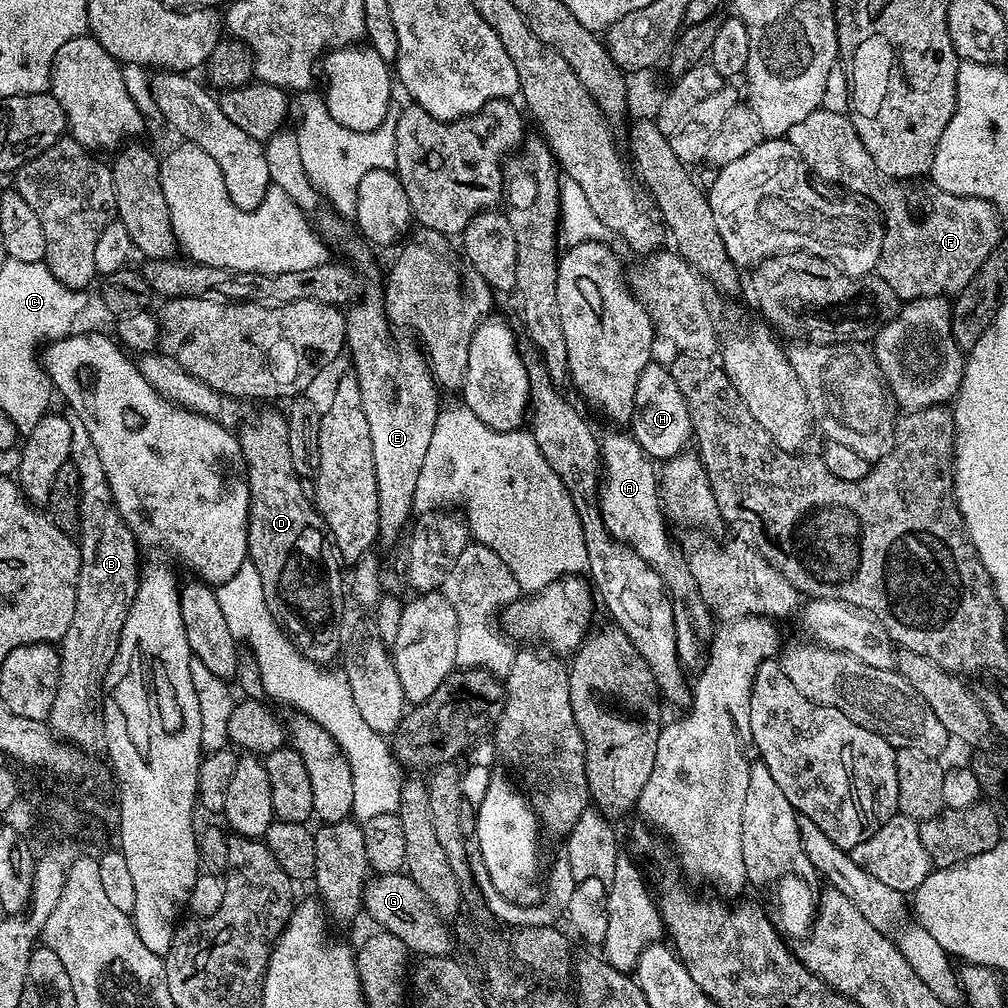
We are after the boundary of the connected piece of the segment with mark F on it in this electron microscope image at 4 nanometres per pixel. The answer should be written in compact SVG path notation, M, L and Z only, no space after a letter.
M819 107L806 114L798 126L790 126L786 138L794 150L798 150L804 167L817 181L837 184L848 192L865 196L860 197L865 201L873 200L868 202L879 209L884 222L882 254L876 263L875 275L880 276L902 302L931 296L955 297L967 286L970 278L978 274L982 262L990 258L1002 238L998 210L982 198L937 191L936 197L928 204L928 213L921 220L915 220L908 196L904 193L905 185L891 176L884 176L882 170L874 166L870 150L862 146L858 130L845 114L831 113Z

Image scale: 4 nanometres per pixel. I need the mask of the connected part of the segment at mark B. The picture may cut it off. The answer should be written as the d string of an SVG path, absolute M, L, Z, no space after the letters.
M75 414L69 415L68 421L68 459L78 470L80 483L80 573L74 618L70 618L70 630L66 630L64 639L58 644L60 685L58 694L54 694L54 706L50 706L47 723L61 737L91 750L104 739L104 679L110 662L114 662L126 614L142 588L142 552L130 526L126 526L122 514L118 514L114 494L110 494L110 482L106 482L106 470L102 470L98 450L90 439L90 430L82 426Z

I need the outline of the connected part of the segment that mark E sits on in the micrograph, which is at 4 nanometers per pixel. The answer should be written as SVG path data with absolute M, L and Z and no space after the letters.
M380 298L363 300L353 303L347 309L344 339L347 351L349 353L352 351L352 364L356 367L354 375L360 381L362 410L366 414L366 422L370 422L370 446L374 446L374 474L378 482L378 530L380 531L378 540L379 543L392 544L400 535L401 537L405 535L413 515L414 486L417 485L418 474L421 473L422 462L425 461L426 450L429 449L435 420L442 409L442 402L440 402L442 392L432 377L432 367L429 366L428 357L423 351L411 339L400 340L397 344L392 341L392 336L388 333L390 321L384 300Z

